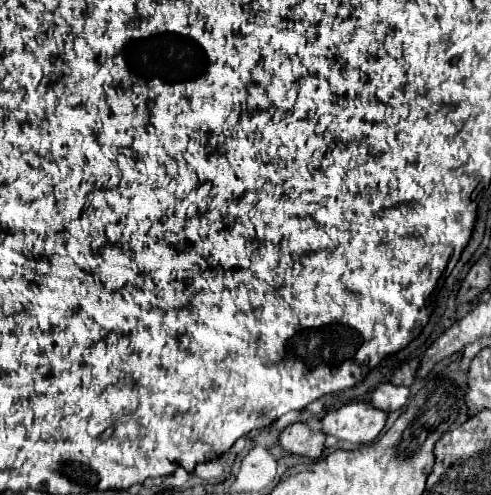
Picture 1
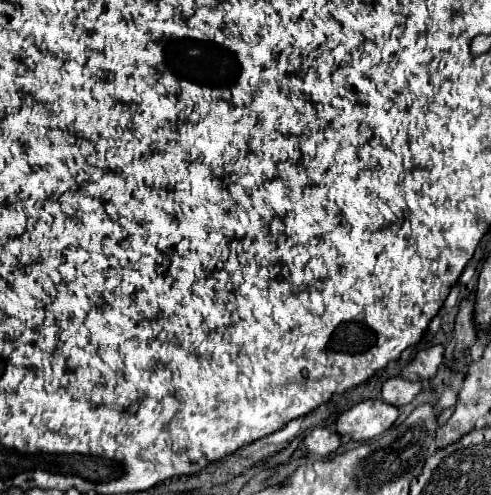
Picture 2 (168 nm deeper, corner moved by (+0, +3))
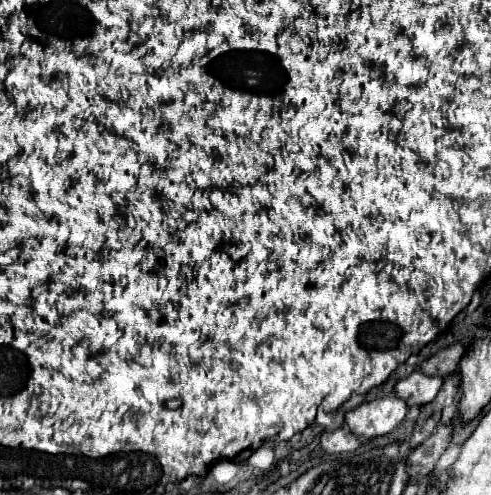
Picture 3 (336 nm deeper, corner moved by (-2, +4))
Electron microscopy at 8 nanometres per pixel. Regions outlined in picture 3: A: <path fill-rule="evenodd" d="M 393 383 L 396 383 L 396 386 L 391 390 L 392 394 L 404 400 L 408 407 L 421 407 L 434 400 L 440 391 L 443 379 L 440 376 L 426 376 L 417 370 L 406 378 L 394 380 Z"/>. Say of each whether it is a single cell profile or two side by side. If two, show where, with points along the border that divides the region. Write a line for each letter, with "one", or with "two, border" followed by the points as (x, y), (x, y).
A: one

